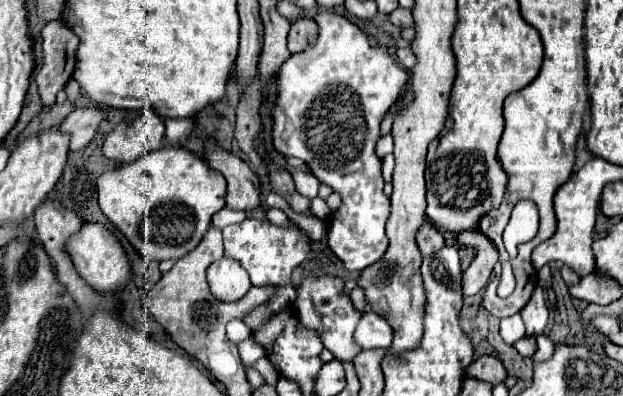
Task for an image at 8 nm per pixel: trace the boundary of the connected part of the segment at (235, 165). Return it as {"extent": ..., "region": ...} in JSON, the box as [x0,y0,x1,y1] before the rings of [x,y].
{"extent":[206,141,260,211],"region":[[[214,141],[206,145],[206,161],[226,177],[226,207],[236,211],[254,211],[260,207],[260,181],[250,167],[236,155],[222,151]]]}

